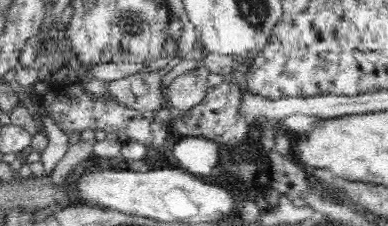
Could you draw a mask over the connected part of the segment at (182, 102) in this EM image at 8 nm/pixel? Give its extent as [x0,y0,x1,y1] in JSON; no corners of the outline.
[164,63,208,112]

